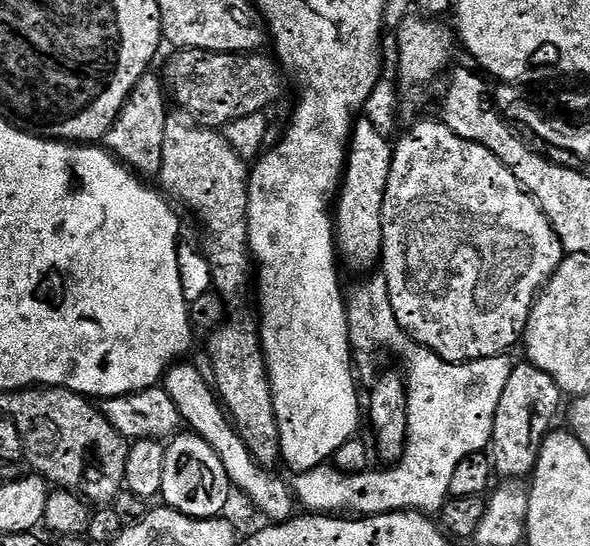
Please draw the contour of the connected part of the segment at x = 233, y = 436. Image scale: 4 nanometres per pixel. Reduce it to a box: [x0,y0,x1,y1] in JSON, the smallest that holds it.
[161,362,297,522]

